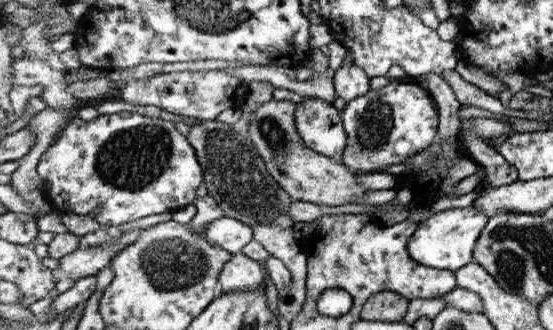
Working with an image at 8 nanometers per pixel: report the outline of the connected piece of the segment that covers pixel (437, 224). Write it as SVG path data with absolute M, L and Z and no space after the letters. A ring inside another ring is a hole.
M474 205L440 211L422 221L414 236L410 238L409 253L411 258L423 266L439 270L462 269L463 266L474 262L475 245L489 220L487 214Z

